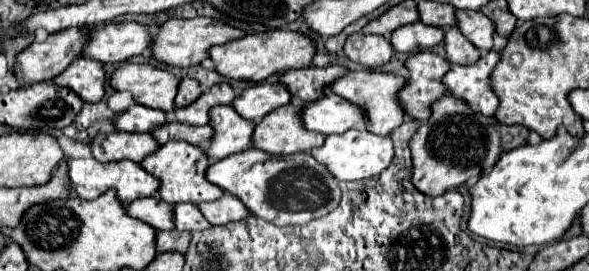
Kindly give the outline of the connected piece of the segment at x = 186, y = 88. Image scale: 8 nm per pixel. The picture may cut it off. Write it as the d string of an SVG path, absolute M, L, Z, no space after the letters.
M183 77L181 83L179 83L179 93L177 93L177 97L175 97L175 109L191 105L193 101L197 101L197 97L199 97L201 93L203 93L203 91L201 91L199 81L189 79L189 77Z

